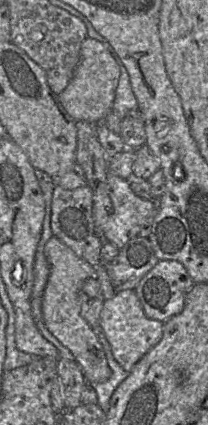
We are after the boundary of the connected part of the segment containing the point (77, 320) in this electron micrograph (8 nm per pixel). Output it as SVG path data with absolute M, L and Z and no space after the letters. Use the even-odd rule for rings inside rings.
M54 236L44 246L44 254L49 264L49 276L42 297L44 323L50 333L70 350L88 383L105 382L112 372L102 344L81 314L79 300L81 286L88 278L96 278L96 269Z

